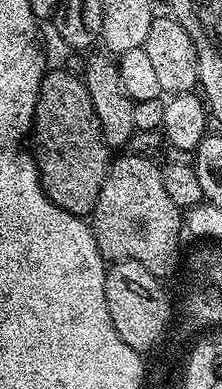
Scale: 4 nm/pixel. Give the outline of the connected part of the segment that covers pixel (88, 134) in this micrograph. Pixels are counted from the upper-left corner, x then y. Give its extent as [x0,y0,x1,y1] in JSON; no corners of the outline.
[31,67,111,218]

